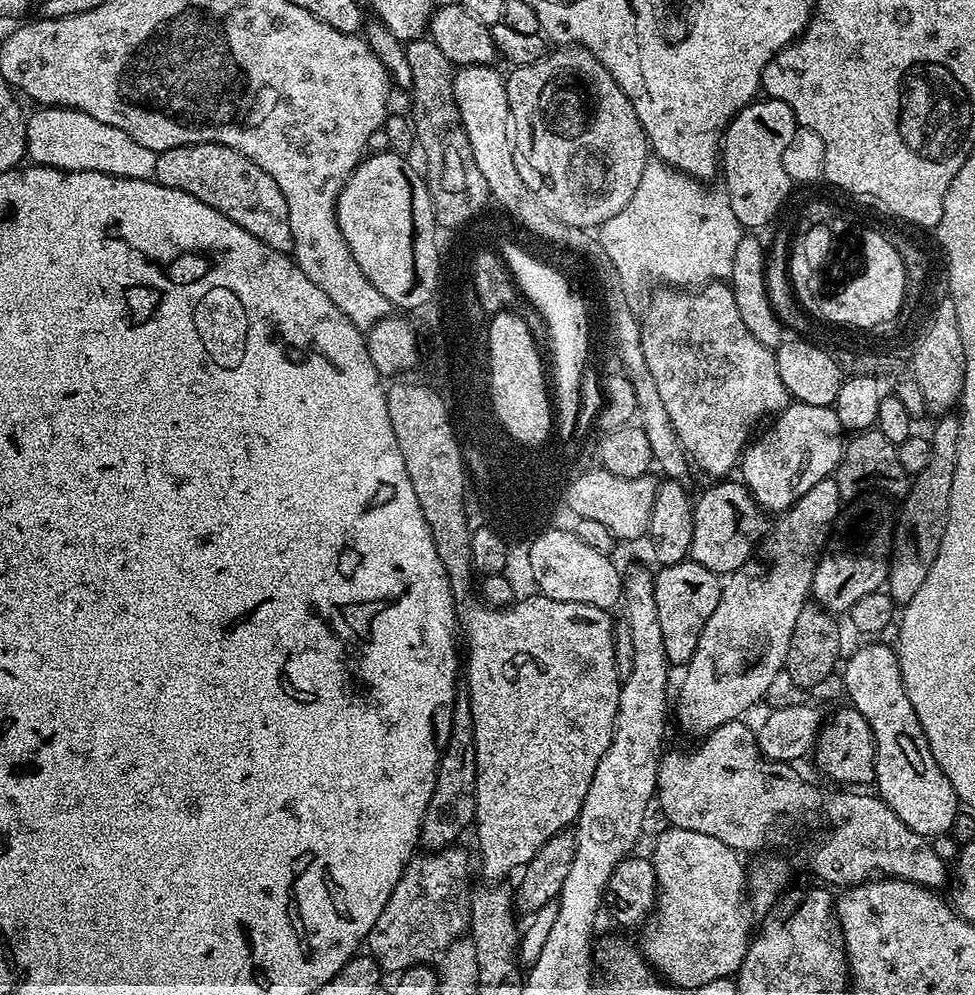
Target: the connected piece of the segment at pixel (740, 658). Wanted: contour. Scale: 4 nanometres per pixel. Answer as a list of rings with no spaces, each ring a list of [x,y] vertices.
[[[829,478],[818,482],[818,486],[814,486],[810,490],[806,490],[806,494],[802,494],[792,504],[787,512],[779,517],[780,520],[771,525],[770,531],[766,539],[759,545],[758,551],[753,555],[752,559],[743,564],[738,571],[731,573],[723,581],[720,590],[720,601],[718,607],[714,610],[714,614],[710,614],[710,622],[706,622],[706,630],[702,630],[702,638],[698,638],[698,650],[694,650],[694,654],[690,658],[690,662],[683,669],[684,681],[680,684],[680,701],[675,701],[674,716],[680,719],[680,724],[695,738],[703,738],[708,733],[713,732],[718,726],[722,726],[731,720],[739,720],[748,712],[768,691],[772,688],[772,683],[784,672],[784,663],[786,662],[786,650],[790,646],[790,634],[794,634],[794,622],[798,622],[798,614],[802,614],[804,605],[809,603],[810,593],[812,590],[812,579],[814,578],[814,570],[820,561],[820,553],[824,551],[828,538],[832,534],[832,529],[837,520],[840,518],[842,511],[842,501],[840,491],[836,485],[835,479]]]

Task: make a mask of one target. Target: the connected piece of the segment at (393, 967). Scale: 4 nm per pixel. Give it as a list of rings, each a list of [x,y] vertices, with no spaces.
[[[461,846],[424,850],[404,867],[398,886],[390,894],[378,922],[370,930],[367,951],[385,973],[431,965],[468,928],[468,852]]]

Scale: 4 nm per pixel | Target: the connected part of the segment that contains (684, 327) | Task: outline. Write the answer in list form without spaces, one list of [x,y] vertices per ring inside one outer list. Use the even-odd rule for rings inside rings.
[[[709,282],[703,285],[703,287],[701,287],[699,290],[660,290],[660,293],[658,293],[657,296],[649,302],[648,309],[645,310],[644,316],[642,312],[642,319],[640,320],[640,341],[642,342],[642,354],[646,354],[646,366],[650,366],[650,374],[654,378],[654,382],[658,382],[658,394],[660,397],[662,397],[662,406],[666,406],[666,414],[670,414],[670,422],[674,426],[676,437],[680,439],[680,444],[684,447],[684,451],[689,461],[691,461],[695,467],[697,464],[697,466],[700,467],[706,475],[716,476],[712,478],[727,477],[729,473],[731,473],[728,471],[730,471],[731,468],[733,471],[733,469],[739,465],[740,457],[744,455],[744,449],[748,447],[750,441],[753,439],[754,431],[752,432],[752,427],[754,427],[759,420],[765,419],[764,421],[767,421],[769,418],[775,417],[777,414],[783,412],[790,403],[790,397],[788,395],[788,391],[786,390],[786,386],[782,386],[782,378],[778,378],[778,366],[776,365],[775,351],[767,348],[766,346],[762,346],[762,342],[758,342],[758,338],[754,338],[754,334],[750,334],[750,330],[746,330],[746,322],[742,322],[742,314],[738,314],[738,302],[734,302],[734,294],[732,293],[731,287],[729,287],[727,283]]]

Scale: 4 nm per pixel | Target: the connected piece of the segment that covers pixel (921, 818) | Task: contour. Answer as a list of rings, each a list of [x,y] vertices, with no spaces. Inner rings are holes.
[[[864,642],[860,649],[853,654],[852,657],[845,659],[842,664],[842,672],[844,668],[844,688],[848,691],[851,707],[858,710],[858,714],[862,714],[862,718],[866,718],[866,722],[870,722],[870,730],[874,734],[874,742],[876,743],[876,778],[874,781],[875,791],[880,799],[886,802],[886,806],[890,806],[890,810],[894,810],[894,814],[898,814],[898,818],[902,818],[902,822],[906,822],[906,826],[910,826],[910,830],[914,830],[918,834],[922,834],[926,838],[933,836],[943,836],[951,833],[952,823],[958,811],[958,801],[956,792],[952,788],[951,782],[946,778],[946,774],[942,774],[942,770],[938,766],[938,762],[934,762],[934,754],[930,754],[930,746],[926,734],[922,730],[922,726],[918,722],[918,714],[914,714],[914,706],[910,706],[910,698],[906,698],[906,686],[902,686],[902,670],[900,663],[896,657],[896,649],[890,643],[888,644],[872,644],[876,642]]]

